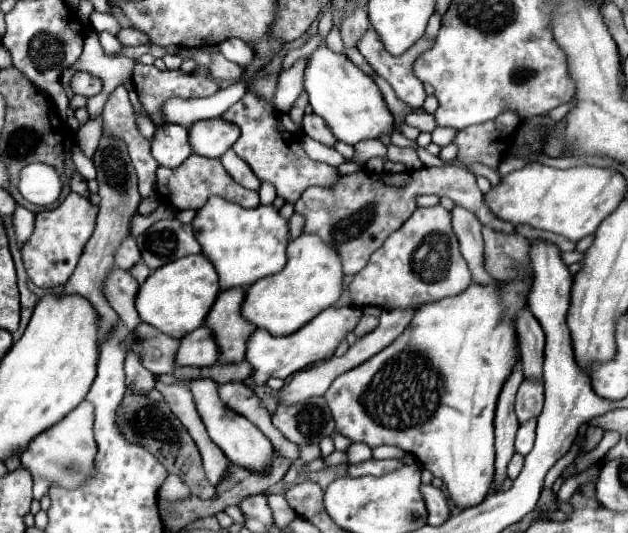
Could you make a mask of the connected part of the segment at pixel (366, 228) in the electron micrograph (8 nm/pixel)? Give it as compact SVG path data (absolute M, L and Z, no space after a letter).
M447 163L441 167L421 167L421 171L401 171L401 173L373 173L373 171L355 171L343 175L331 187L309 187L303 191L295 203L295 211L305 215L305 233L319 235L325 243L333 245L343 259L345 275L359 273L371 253L383 245L383 241L397 231L417 209L417 195L437 195L449 197L457 205L473 211L483 225L489 225L503 233L515 233L515 227L497 215L485 205L483 193L477 187L475 175L457 163Z

